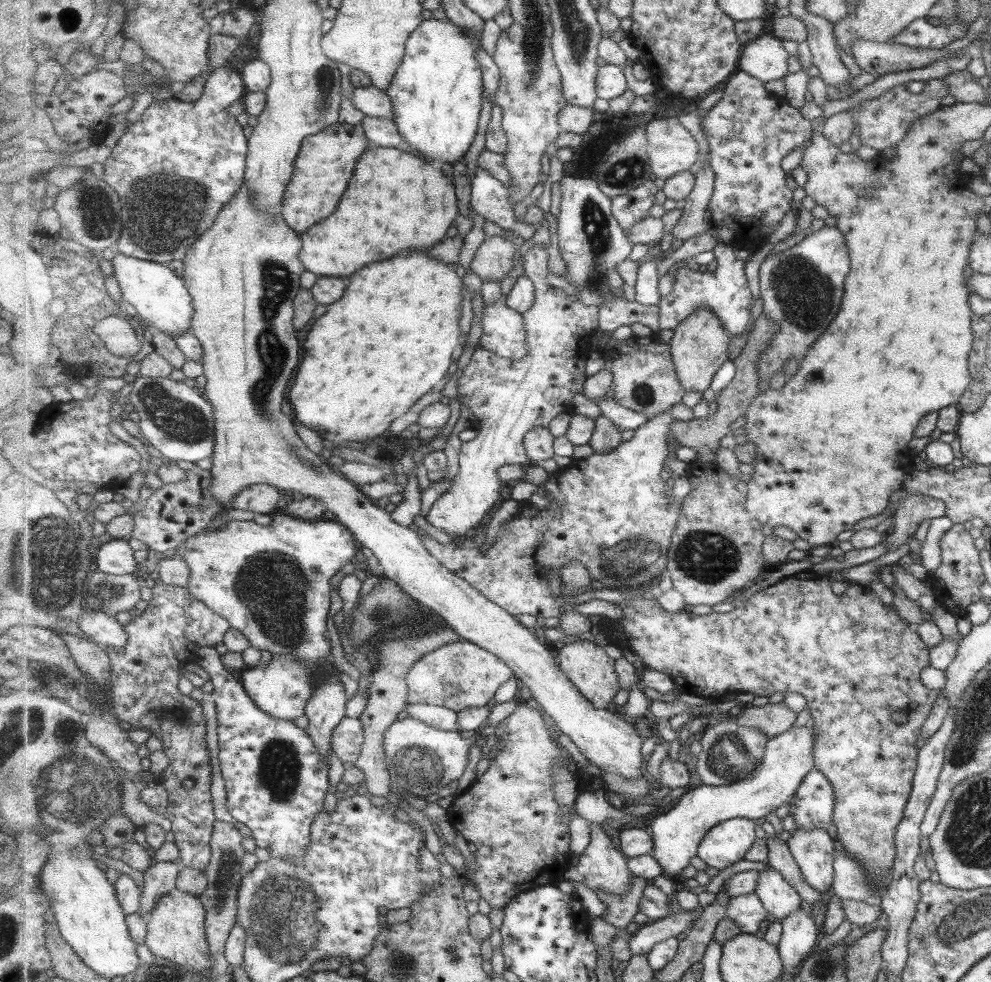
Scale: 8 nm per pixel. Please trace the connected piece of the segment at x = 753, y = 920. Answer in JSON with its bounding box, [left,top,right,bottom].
[726,892,769,935]

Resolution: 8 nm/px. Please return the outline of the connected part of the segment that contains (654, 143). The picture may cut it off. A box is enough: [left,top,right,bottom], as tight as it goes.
[646,117,699,180]

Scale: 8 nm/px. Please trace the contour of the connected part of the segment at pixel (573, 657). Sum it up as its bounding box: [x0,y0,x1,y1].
[556,640,622,708]

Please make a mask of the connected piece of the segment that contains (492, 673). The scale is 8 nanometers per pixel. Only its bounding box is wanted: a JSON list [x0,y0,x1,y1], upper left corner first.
[408,640,514,712]

